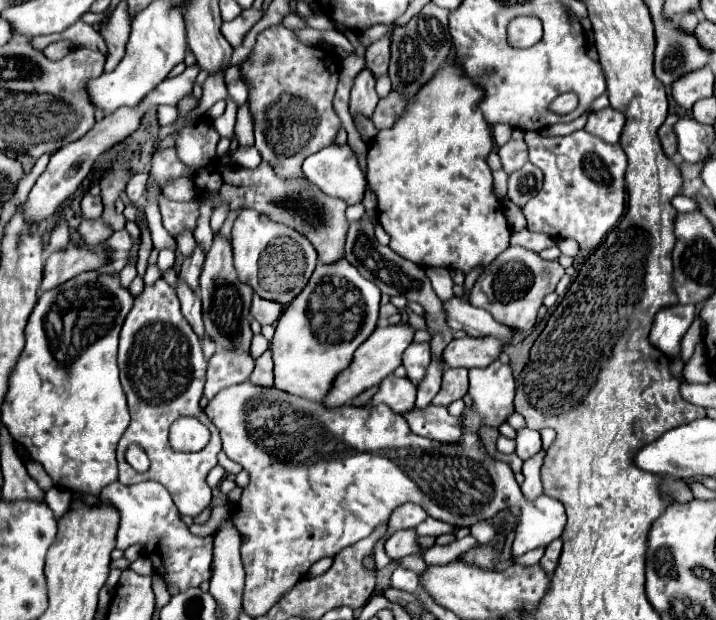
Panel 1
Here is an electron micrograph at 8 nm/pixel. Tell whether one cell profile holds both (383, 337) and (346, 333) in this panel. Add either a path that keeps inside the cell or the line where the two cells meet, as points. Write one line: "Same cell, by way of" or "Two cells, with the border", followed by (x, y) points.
Two cells, with the border (323, 403), (328, 392), (332, 389), (334, 380), (348, 368), (352, 363), (356, 350), (375, 332), (377, 325), (381, 323)

